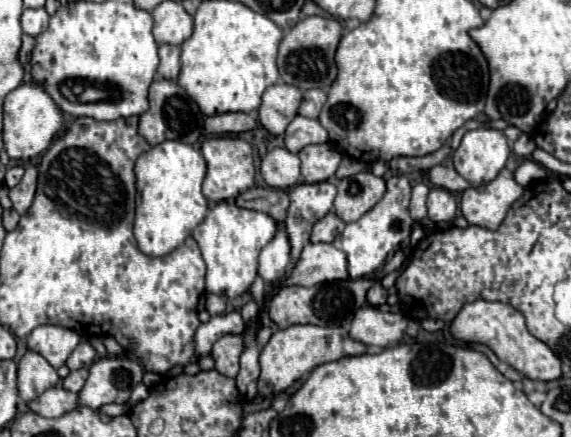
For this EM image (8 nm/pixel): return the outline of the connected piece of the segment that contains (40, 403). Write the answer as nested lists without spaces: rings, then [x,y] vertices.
[[[62,386],[48,388],[38,398],[28,402],[28,408],[44,418],[58,418],[66,414],[66,410],[74,410],[74,406],[78,406],[78,396],[74,392],[64,390]]]

